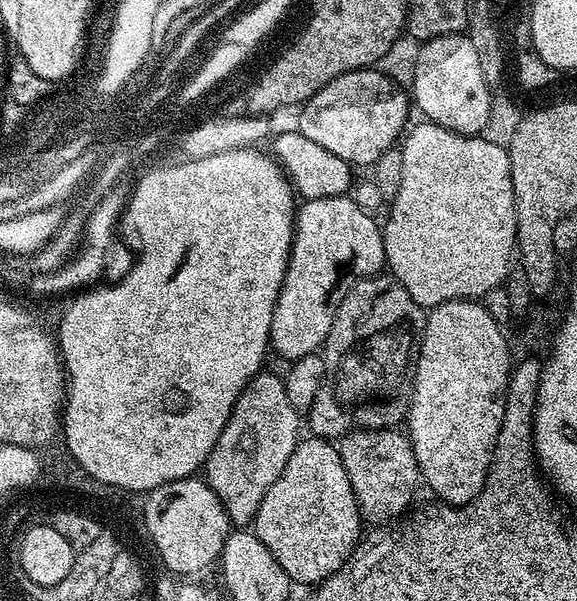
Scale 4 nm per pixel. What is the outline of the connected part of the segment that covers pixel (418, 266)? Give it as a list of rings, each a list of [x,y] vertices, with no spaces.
[[[419,120],[415,131],[413,130],[414,126],[410,133],[402,139],[401,188],[397,188],[397,196],[389,203],[391,215],[388,216],[387,223],[384,221],[381,226],[386,269],[389,271],[390,277],[400,282],[405,288],[405,292],[409,292],[409,296],[413,296],[416,304],[424,308],[434,308],[446,302],[486,299],[485,296],[490,290],[497,289],[498,291],[504,285],[507,275],[513,269],[513,255],[517,250],[515,244],[515,193],[513,192],[513,176],[507,146],[503,144],[498,146],[498,141],[487,136],[458,134],[452,130],[441,128],[435,122],[426,120]]]

